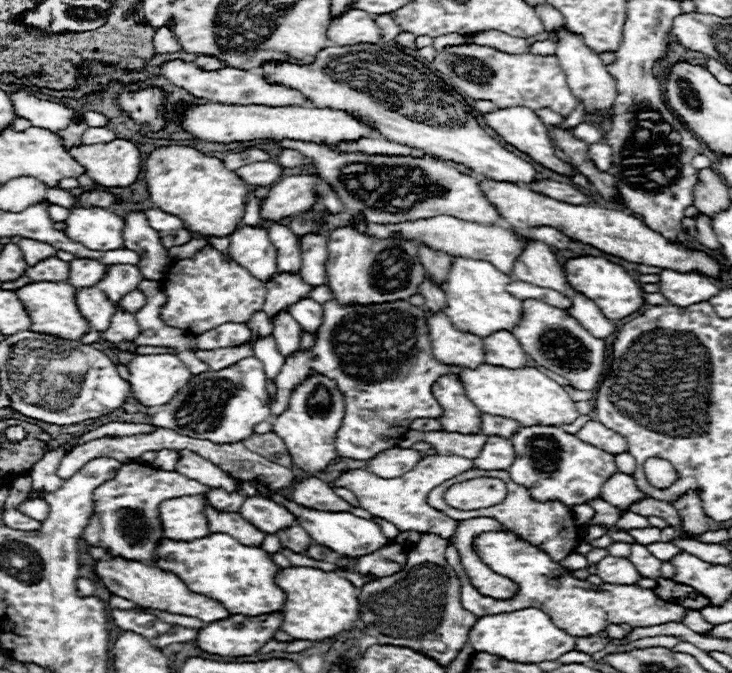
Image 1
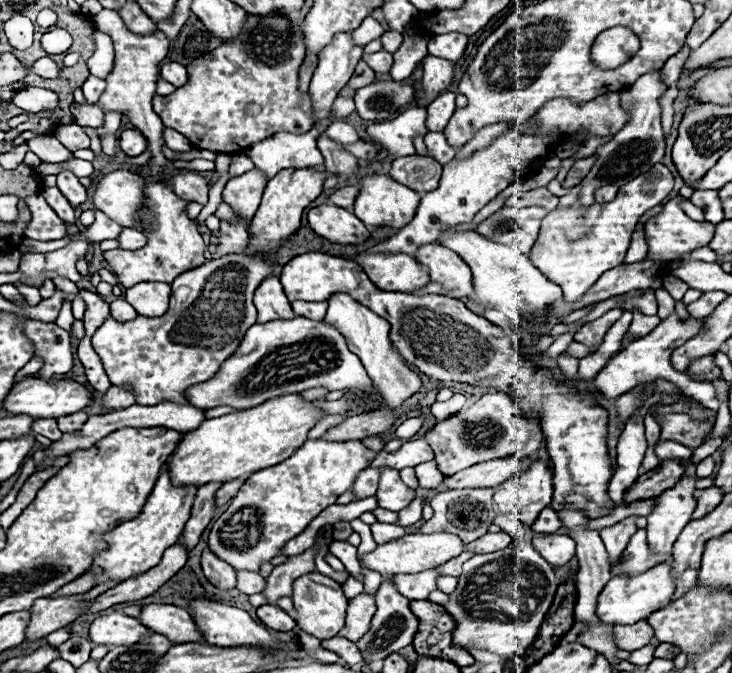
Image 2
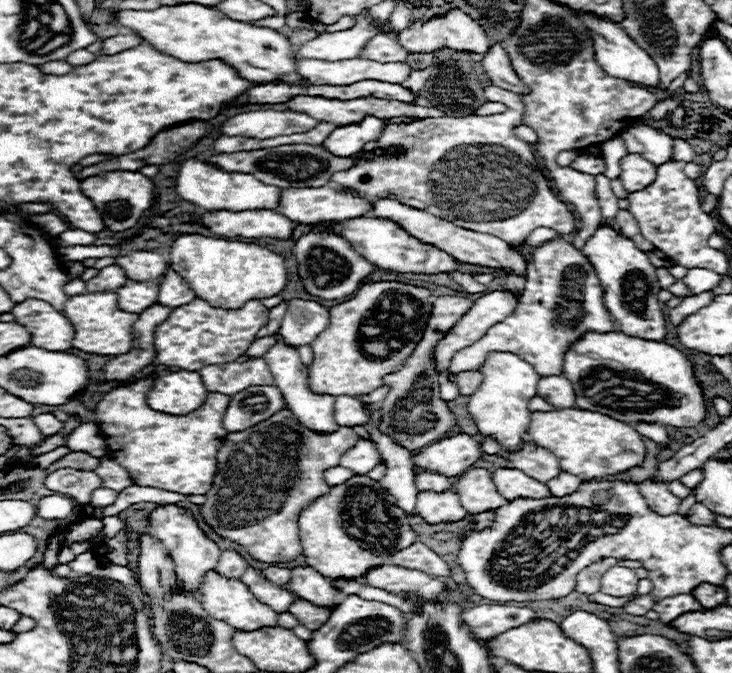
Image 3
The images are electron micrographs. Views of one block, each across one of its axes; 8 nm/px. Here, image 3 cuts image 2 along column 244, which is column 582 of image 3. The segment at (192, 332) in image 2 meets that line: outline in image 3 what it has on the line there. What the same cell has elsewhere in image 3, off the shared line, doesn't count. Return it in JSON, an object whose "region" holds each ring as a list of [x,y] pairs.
{"region":[[[550,240],[530,254],[530,268],[526,276],[526,296],[522,296],[518,308],[502,322],[492,326],[486,336],[474,342],[470,348],[454,354],[452,368],[448,372],[480,370],[486,352],[518,352],[526,362],[534,364],[540,376],[550,372],[562,374],[562,356],[570,342],[582,332],[612,332],[614,320],[604,306],[604,288],[588,262],[588,258],[564,240]]]}

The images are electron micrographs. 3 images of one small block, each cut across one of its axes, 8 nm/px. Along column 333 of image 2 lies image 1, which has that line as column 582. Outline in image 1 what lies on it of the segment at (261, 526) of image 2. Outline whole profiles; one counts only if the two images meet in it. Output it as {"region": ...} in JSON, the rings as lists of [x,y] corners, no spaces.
{"region":[[[524,426],[510,440],[514,444],[516,458],[508,472],[516,484],[524,486],[530,496],[540,502],[558,500],[568,508],[590,504],[590,500],[602,498],[602,484],[618,472],[612,454],[566,434],[558,426]]]}

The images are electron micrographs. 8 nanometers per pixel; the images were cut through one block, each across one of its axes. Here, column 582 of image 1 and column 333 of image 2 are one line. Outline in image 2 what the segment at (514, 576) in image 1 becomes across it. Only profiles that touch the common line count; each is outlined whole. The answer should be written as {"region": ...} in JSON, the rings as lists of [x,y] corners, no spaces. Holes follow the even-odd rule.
{"region":[[[310,572],[302,578],[298,578],[294,582],[294,594],[292,594],[292,600],[294,600],[294,608],[298,612],[298,626],[324,640],[328,636],[336,636],[340,632],[340,628],[345,625],[345,617],[349,601],[345,597],[342,587],[339,583],[328,578],[328,576],[322,576],[322,574],[316,574],[316,572]],[[330,588],[335,591],[335,594],[330,594]]]}

